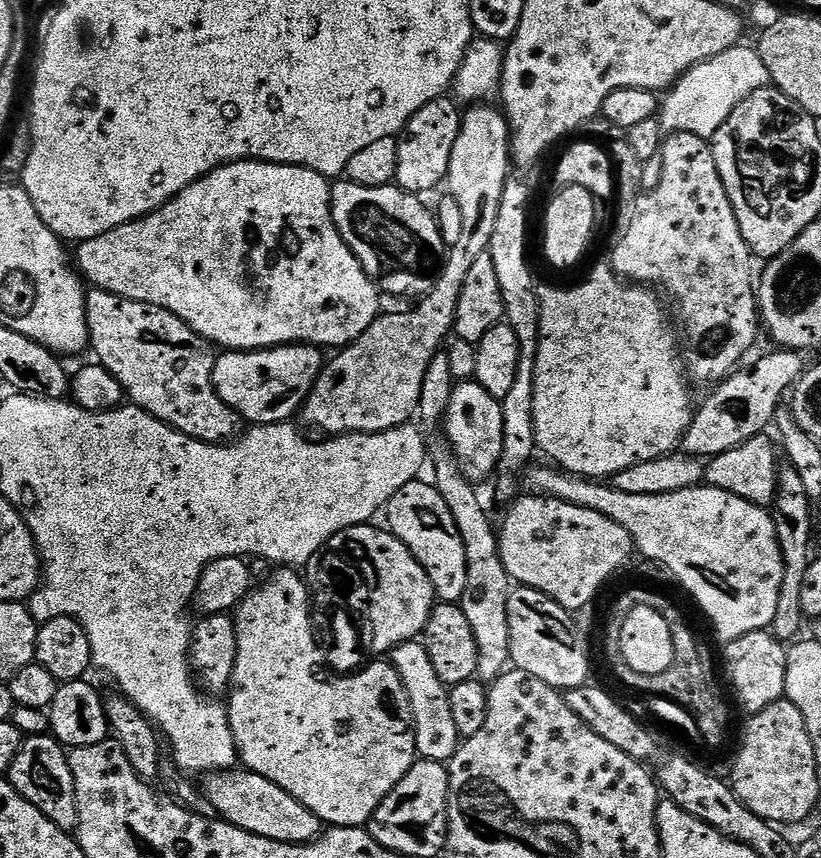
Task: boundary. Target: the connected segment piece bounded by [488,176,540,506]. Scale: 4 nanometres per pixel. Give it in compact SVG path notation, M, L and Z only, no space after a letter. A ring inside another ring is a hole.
M510 176L503 188L497 223L494 225L493 237L488 247L490 258L494 258L494 271L498 274L498 286L502 290L504 320L510 326L510 330L514 330L514 338L518 338L518 346L520 347L518 374L514 374L514 382L510 386L510 391L507 392L506 398L500 401L500 409L502 410L502 454L500 455L500 464L494 473L494 481L496 480L496 500L501 506L513 503L521 495L522 477L529 465L533 463L532 455L537 455L538 452L536 435L534 434L534 366L536 365L537 344L540 341L540 298L538 284L532 281L532 272L528 269L528 248L526 246L528 222L525 210L527 202L527 184L516 176Z

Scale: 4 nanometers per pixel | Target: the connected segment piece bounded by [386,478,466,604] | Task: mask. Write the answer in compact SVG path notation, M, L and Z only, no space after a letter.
M420 478L410 481L390 498L386 528L404 543L410 554L414 554L422 570L426 570L433 597L441 604L459 604L462 590L466 588L466 552L462 536L458 534L458 526L454 526L450 506L446 506L442 494L438 494L435 483L423 484L422 481Z

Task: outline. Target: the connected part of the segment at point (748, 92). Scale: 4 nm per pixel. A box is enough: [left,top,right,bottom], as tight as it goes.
[658,47,772,141]

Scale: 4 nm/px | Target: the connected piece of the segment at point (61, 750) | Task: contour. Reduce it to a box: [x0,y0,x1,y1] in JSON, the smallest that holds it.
[6,734,78,833]

